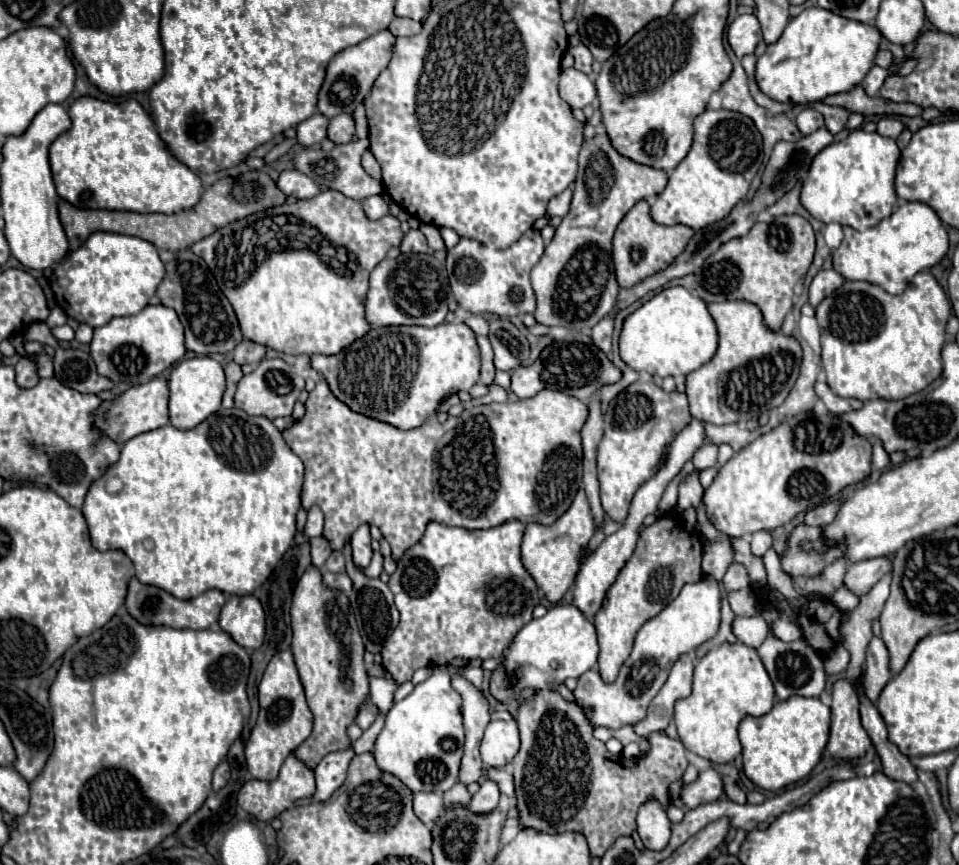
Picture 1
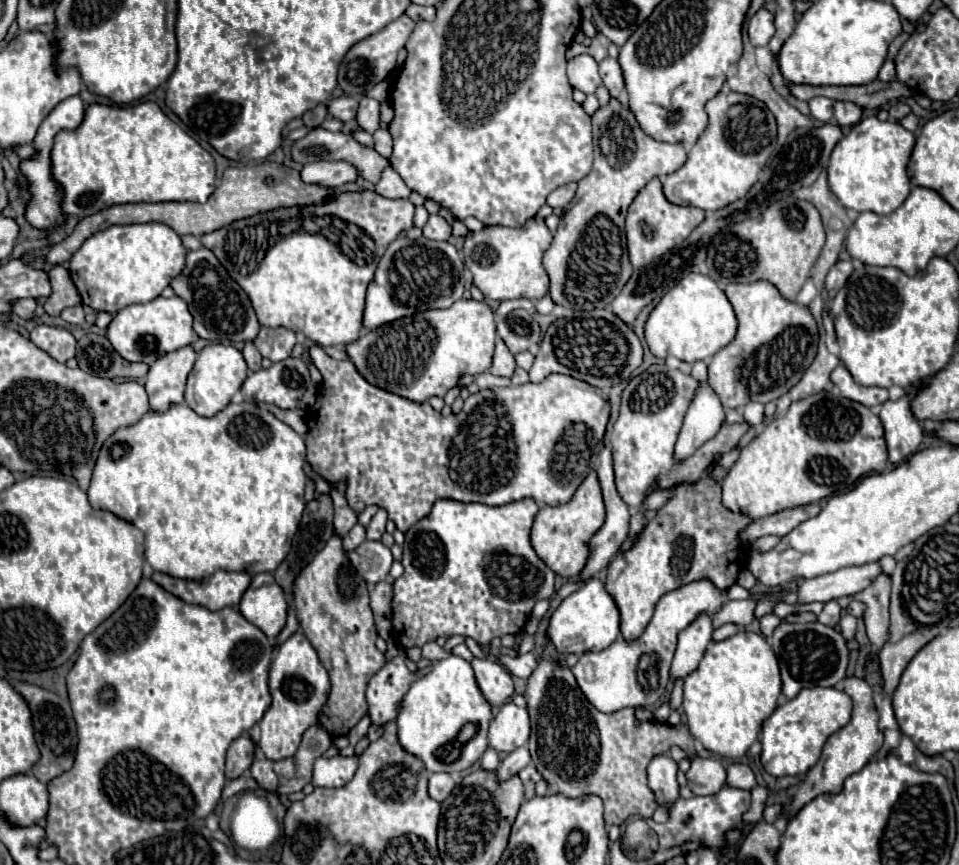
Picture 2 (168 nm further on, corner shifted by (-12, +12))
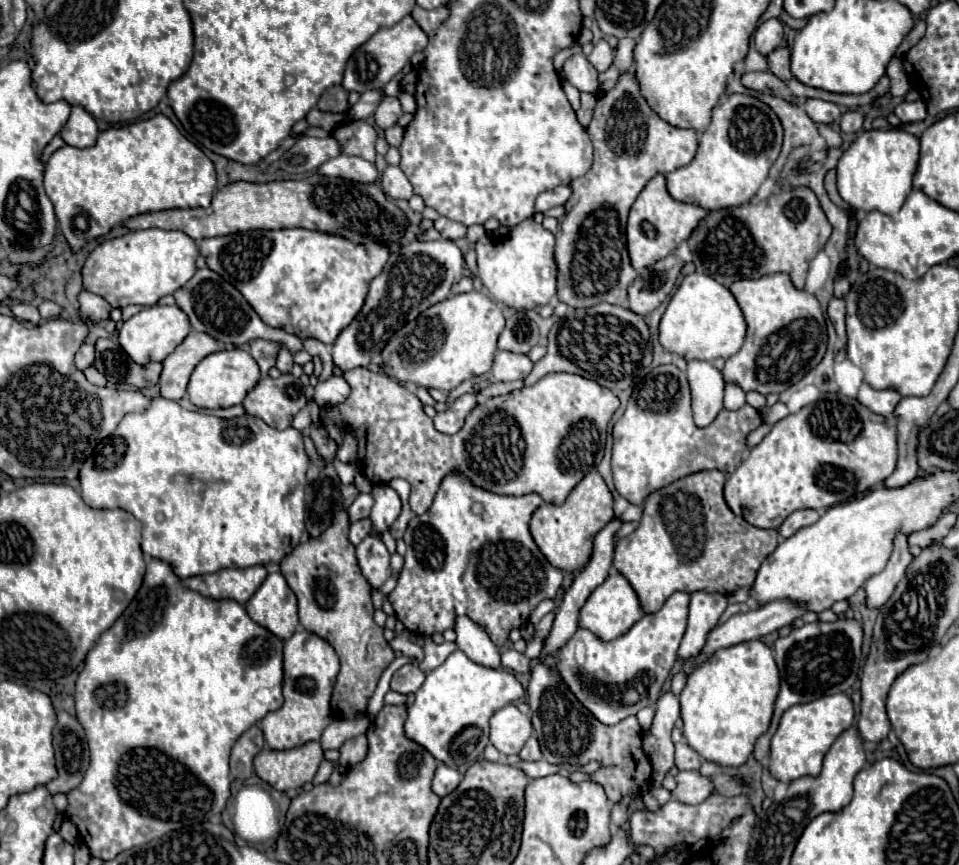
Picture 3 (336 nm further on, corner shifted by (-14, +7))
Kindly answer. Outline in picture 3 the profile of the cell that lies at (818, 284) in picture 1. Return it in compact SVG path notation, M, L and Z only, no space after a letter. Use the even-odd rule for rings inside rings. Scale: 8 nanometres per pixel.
M832 297L828 303L828 317L832 321L832 325L836 327L836 333L842 341L846 341L846 333L844 333L844 299L840 297Z

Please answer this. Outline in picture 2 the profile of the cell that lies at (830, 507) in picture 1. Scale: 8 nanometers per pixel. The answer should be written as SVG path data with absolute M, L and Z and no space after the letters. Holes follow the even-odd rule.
M804 504L804 506L796 506L796 508L776 512L776 514L766 516L766 518L752 520L752 524L740 532L740 542L742 544L754 542L756 538L766 536L766 534L774 534L774 536L782 538L790 530L794 530L800 522L816 516L818 512L820 512L820 504Z

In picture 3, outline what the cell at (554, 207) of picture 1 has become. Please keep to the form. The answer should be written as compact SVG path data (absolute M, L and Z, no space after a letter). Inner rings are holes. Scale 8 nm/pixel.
M566 185L556 187L556 189L552 189L552 191L546 191L546 193L542 193L542 195L536 199L536 211L546 213L546 211L552 209L552 207L566 205L566 201L570 199L570 195L572 195L572 191L570 191Z

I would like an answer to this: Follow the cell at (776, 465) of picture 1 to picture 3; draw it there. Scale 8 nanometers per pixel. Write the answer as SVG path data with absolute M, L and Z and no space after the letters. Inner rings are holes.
M824 393L814 405L806 405L806 407L802 407L798 413L792 413L792 415L784 417L782 421L778 421L776 425L772 425L770 433L768 433L754 449L750 449L748 457L738 465L738 469L736 469L732 475L728 475L726 485L724 485L724 499L726 499L726 503L728 503L728 507L732 509L734 515L744 517L744 519L746 519L748 523L752 523L754 527L778 529L780 523L782 523L792 511L798 511L798 509L828 509L828 507L832 507L832 505L836 505L836 503L844 503L844 501L850 501L850 499L862 495L864 491L872 489L874 485L882 483L888 475L892 475L894 467L896 467L896 427L894 427L894 423L892 423L890 419L882 417L882 415L876 415L876 413L868 411L864 405L860 405L860 403L858 403L856 399L852 399L852 397L846 397L846 395L842 395L842 393Z

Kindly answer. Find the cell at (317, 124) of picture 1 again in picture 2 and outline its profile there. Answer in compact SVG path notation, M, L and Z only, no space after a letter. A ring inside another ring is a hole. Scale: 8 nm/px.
M352 96L334 98L334 100L328 102L328 112L330 112L332 118L340 118L340 120L348 122L358 112L358 98L352 98Z

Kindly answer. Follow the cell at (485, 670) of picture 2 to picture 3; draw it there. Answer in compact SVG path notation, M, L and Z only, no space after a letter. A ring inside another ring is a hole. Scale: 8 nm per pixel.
M458 617L454 631L458 635L456 645L468 659L490 669L500 669L500 653L480 625L472 623L468 617Z

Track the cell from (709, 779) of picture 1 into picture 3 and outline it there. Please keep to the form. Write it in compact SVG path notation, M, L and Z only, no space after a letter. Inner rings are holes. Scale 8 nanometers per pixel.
M682 771L676 777L676 791L674 797L682 803L690 803L690 805L698 805L704 799L708 799L712 795L714 787L710 777L702 775L700 771Z

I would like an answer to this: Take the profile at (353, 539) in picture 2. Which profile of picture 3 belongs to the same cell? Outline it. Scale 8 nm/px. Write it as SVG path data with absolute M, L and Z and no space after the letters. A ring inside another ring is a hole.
M362 519L360 523L354 523L350 527L350 543L358 545L368 533L370 533L370 519Z

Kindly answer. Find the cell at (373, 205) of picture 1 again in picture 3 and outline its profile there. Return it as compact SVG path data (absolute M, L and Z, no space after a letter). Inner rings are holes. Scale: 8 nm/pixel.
M388 165L386 169L384 169L384 173L382 173L382 189L384 189L384 193L388 195L388 197L392 197L392 199L404 199L404 201L408 201L412 195L414 195L414 191L412 191L412 185L410 185L410 181L406 179L406 175L402 173L402 169L400 167L394 167L394 165Z

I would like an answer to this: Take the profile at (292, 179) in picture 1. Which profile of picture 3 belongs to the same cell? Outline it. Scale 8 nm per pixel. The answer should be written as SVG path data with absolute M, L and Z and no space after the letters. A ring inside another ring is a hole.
M340 153L338 157L320 165L318 173L326 175L326 177L350 179L356 183L372 183L378 177L374 163L360 159L360 157L354 157L354 155L344 155L344 153Z

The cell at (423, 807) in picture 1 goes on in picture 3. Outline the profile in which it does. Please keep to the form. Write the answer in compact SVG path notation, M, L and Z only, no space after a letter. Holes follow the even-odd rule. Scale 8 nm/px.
M440 763L436 769L436 775L432 779L432 791L438 797L444 797L444 795L452 793L460 781L462 781L462 775L458 771L458 767L448 767L448 765Z

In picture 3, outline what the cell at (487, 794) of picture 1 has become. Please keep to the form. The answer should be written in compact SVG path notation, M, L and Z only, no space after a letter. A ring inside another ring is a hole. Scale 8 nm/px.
M530 737L528 743L522 747L520 759L522 759L522 761L540 761L540 759L542 759L540 745L538 745L538 739L536 739L536 737Z

